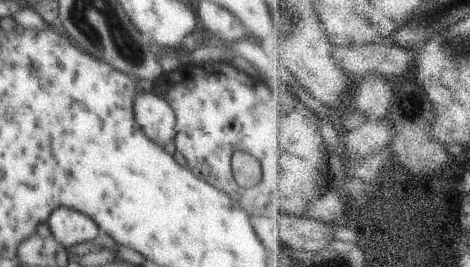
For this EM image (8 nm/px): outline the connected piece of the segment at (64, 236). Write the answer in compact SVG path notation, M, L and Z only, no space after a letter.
M59 207L49 215L49 227L51 234L67 250L73 245L91 241L99 235L99 227L95 221L91 221L91 217L87 219L87 215L67 207Z

